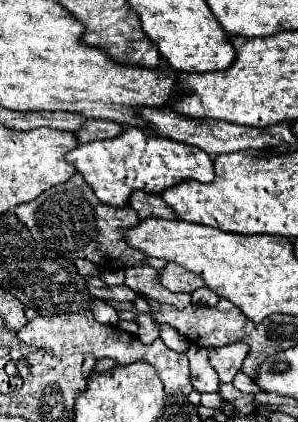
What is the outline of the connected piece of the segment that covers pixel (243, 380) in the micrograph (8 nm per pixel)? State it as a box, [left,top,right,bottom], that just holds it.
[232,371,261,394]

